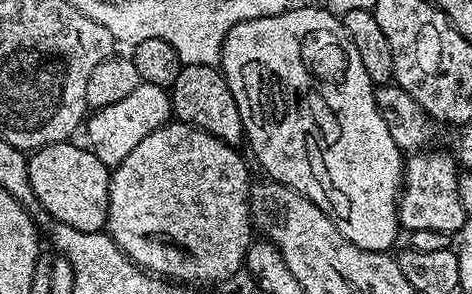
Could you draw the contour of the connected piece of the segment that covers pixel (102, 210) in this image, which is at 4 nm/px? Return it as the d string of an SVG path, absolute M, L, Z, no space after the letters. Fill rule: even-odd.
M70 140L58 141L34 150L27 158L29 183L33 183L33 193L52 221L77 227L77 231L97 233L107 224L111 182L109 167L101 163L90 148L71 144L75 143Z

